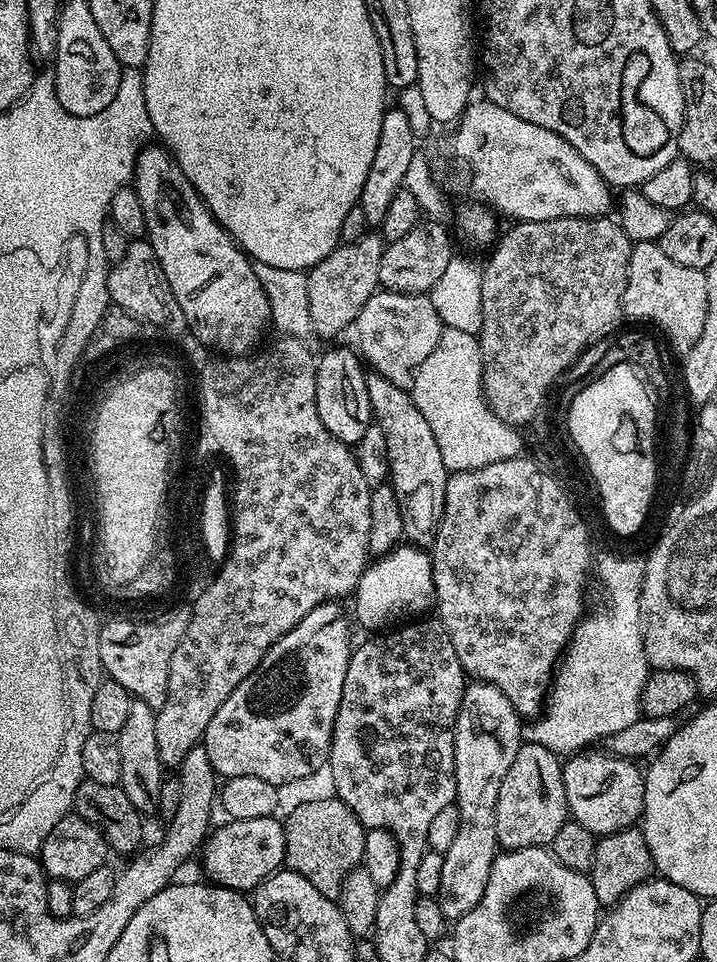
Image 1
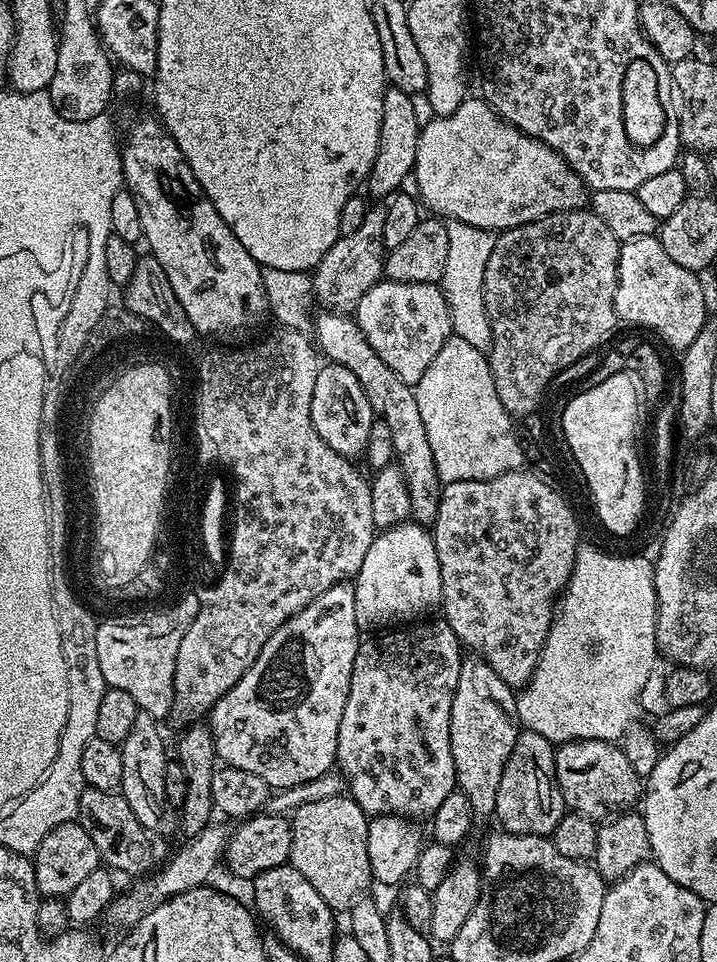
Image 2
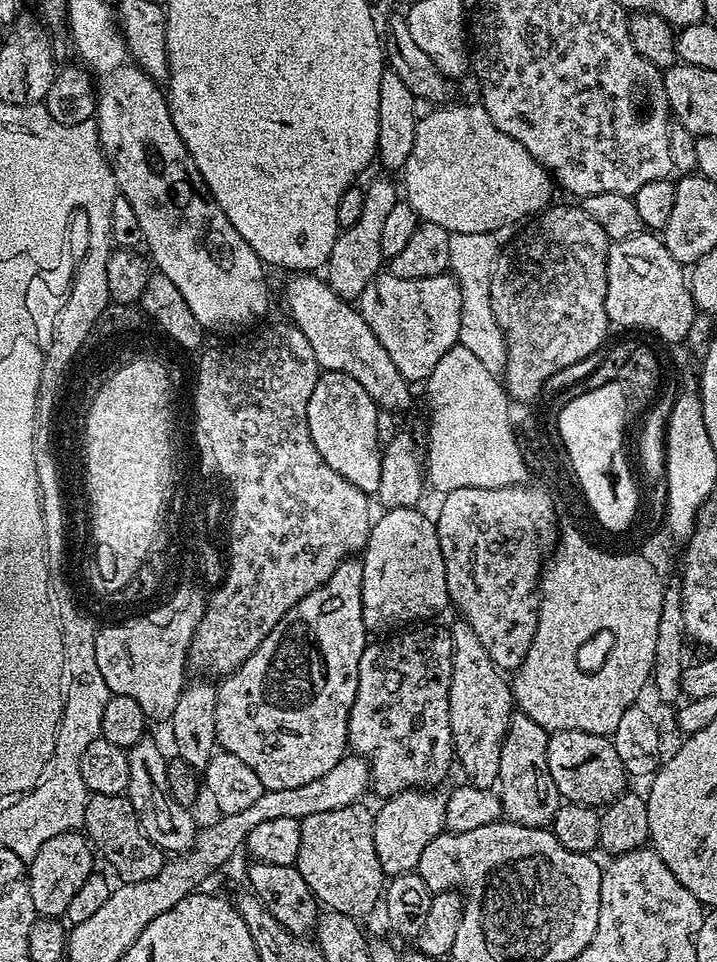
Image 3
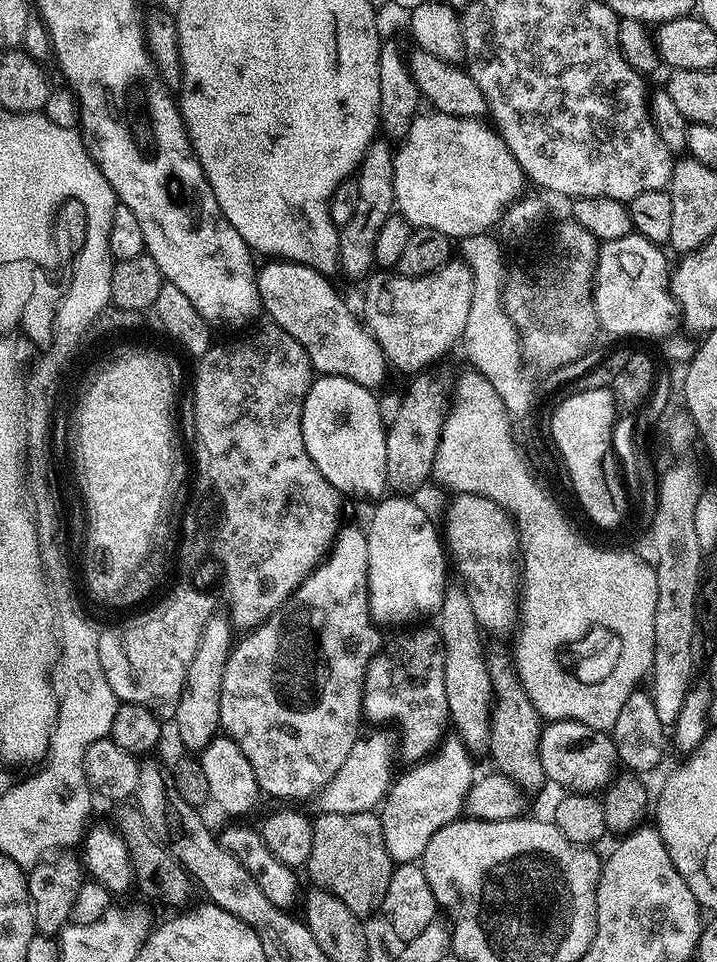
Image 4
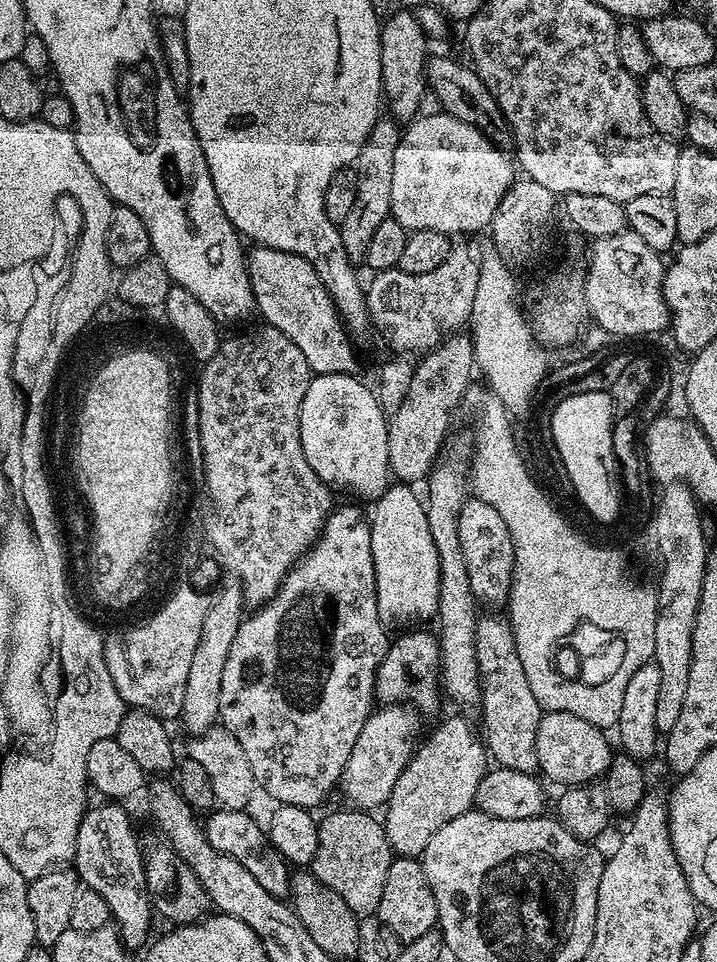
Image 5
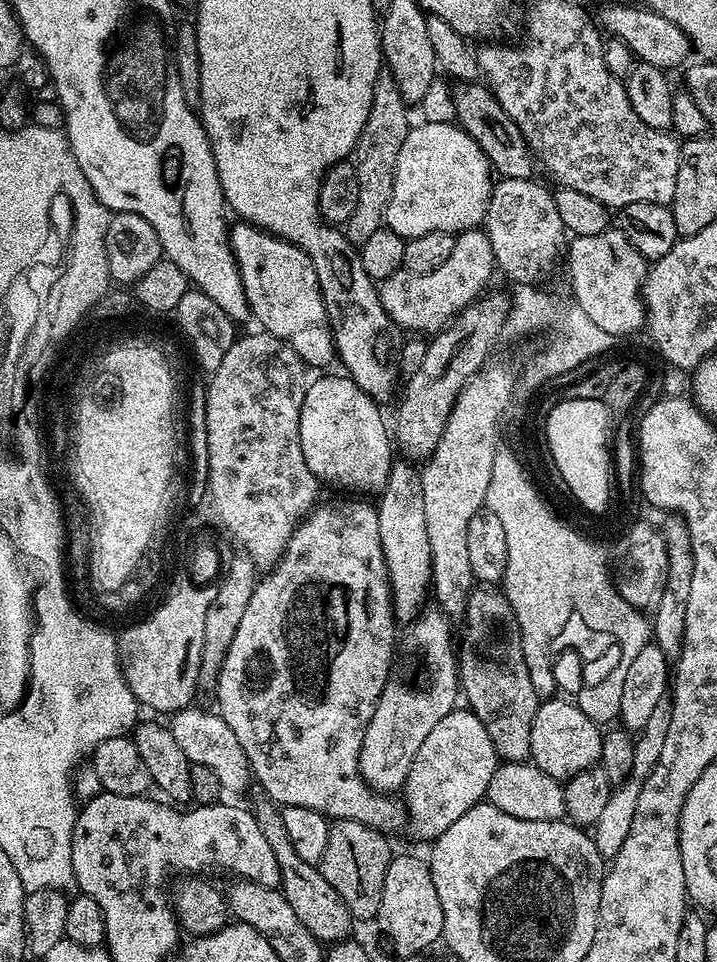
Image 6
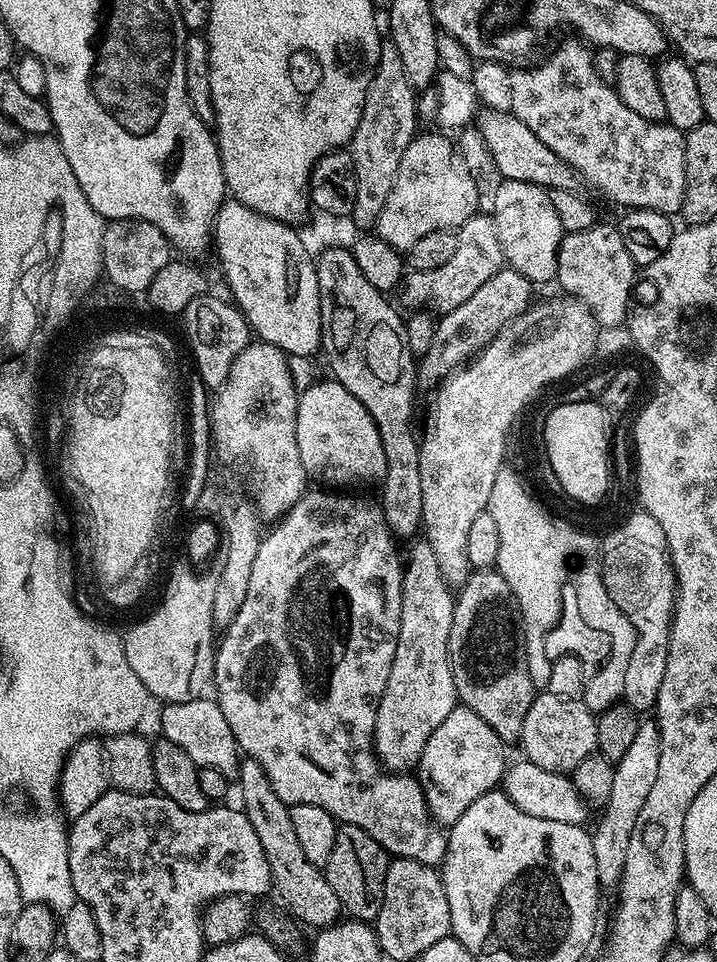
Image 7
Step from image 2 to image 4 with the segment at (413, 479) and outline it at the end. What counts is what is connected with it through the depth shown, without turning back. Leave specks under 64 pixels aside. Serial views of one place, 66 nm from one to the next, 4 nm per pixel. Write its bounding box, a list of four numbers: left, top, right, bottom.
[256,262,390,390]

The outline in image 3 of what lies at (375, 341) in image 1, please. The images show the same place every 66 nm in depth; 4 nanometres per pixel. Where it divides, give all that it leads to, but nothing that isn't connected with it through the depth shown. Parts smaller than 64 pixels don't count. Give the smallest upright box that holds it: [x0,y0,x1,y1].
[358,270,462,382]

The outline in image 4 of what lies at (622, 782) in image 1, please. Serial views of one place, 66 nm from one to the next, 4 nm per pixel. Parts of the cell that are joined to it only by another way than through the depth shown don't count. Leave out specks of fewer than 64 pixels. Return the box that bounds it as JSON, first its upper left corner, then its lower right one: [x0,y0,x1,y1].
[540,720,618,793]

